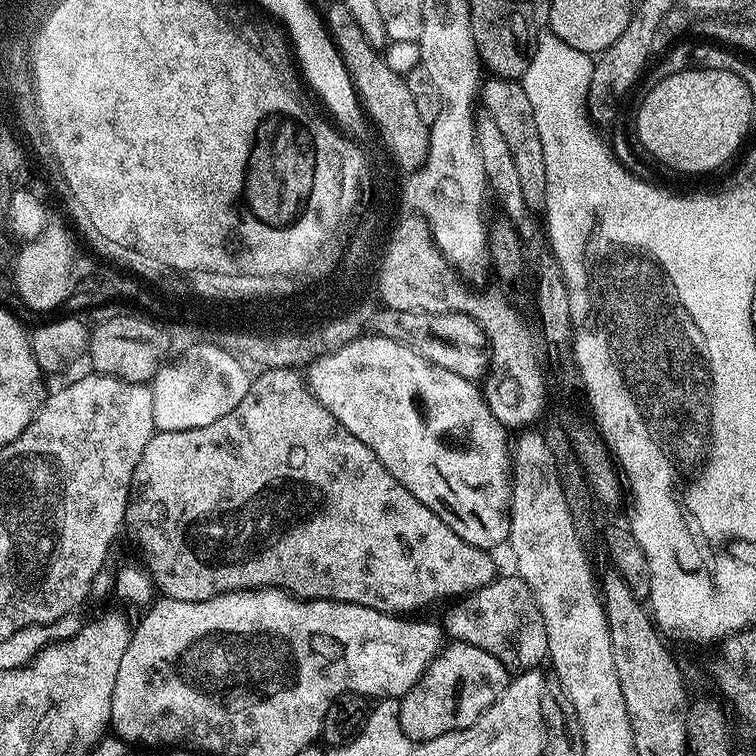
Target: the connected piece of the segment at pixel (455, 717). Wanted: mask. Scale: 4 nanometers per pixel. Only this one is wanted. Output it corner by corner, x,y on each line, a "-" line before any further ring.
448,642
428,663
416,684
400,700
400,725
413,742
438,738
455,728
469,728
508,685
508,669
478,646

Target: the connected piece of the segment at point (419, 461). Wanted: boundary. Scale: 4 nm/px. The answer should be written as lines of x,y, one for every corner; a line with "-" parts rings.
433,364
432,372
426,376
430,382
422,382
424,400
324,400
322,406
326,406
358,442
370,446
378,462
382,462
422,506
434,510
458,538
470,542
470,546
496,550
500,543
503,545
507,541
510,530
512,457
509,429
491,413
483,391
473,381

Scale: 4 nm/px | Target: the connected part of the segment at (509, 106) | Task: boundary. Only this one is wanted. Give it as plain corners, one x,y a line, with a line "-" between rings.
499,78
485,79
478,93
478,100
483,111
488,112
490,118
494,118
498,130
502,130
502,138
506,138
510,146
514,166
518,166
518,174
522,178
522,190
525,197
536,196
537,201
544,201
546,198
546,158
542,154
542,138
538,138
538,126
534,126
534,110
530,106
530,98
526,98
523,83

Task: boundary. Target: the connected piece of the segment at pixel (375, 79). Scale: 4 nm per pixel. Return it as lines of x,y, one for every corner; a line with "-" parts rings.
342,2
332,4
328,9
323,9
323,22
327,25
328,33
332,36
333,44
341,55
342,62
349,72
353,86
367,118
374,125
375,131
380,131
384,144
388,147
390,155
396,159
400,168
405,168
405,173
411,174
421,168
428,157
428,130
430,125
422,122
418,110
414,106
414,98
410,94
410,86
403,75
390,70
384,61
381,49
376,48
362,34
358,22
346,10

